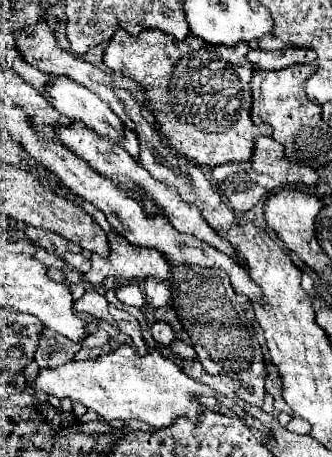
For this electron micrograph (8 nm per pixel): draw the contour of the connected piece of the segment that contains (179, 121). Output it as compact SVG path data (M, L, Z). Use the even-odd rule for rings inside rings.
M143 29L137 37L131 37L129 33L115 33L111 37L103 63L113 69L121 71L123 75L135 79L151 105L151 113L155 115L155 123L159 133L169 141L169 147L175 149L181 157L187 157L195 161L197 165L217 167L221 163L241 163L249 161L253 155L253 143L259 135L271 135L269 127L255 127L249 111L251 111L251 77L255 71L255 65L247 61L249 45L245 41L239 41L235 49L225 45L207 45L205 41L199 41L193 33L189 33L183 41L175 41L175 37L159 31L159 29Z

